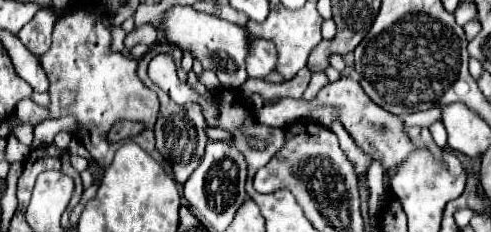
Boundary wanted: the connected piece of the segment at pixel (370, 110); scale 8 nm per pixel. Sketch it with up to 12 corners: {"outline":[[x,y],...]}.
{"outline":[[351,75],[309,103],[333,103],[355,143],[393,177],[415,145]]}

